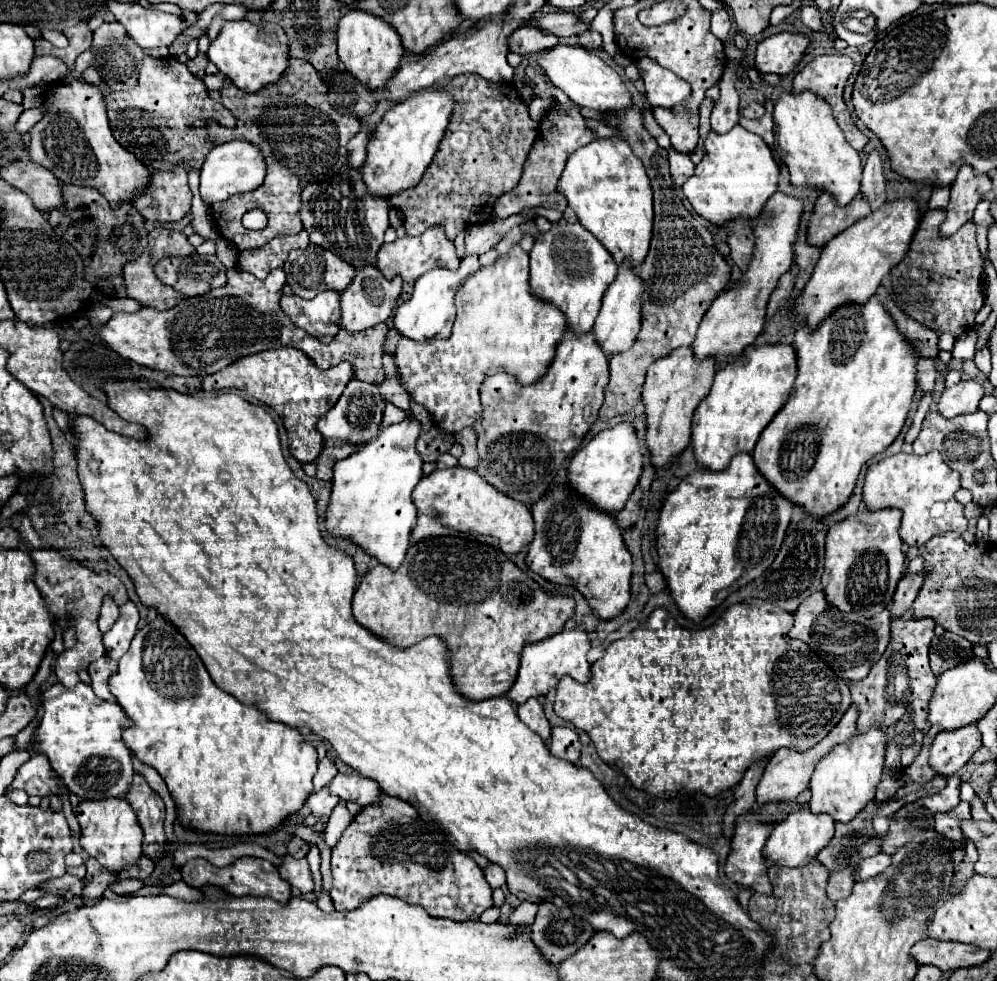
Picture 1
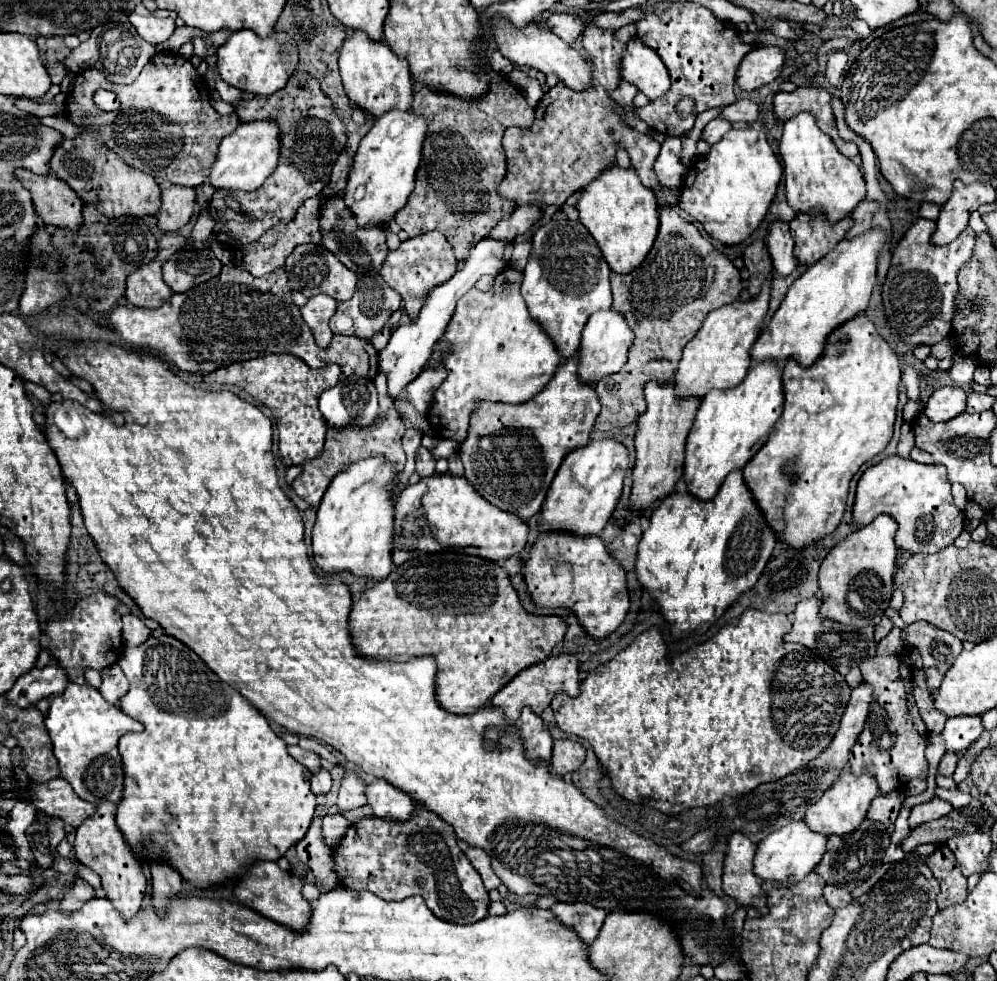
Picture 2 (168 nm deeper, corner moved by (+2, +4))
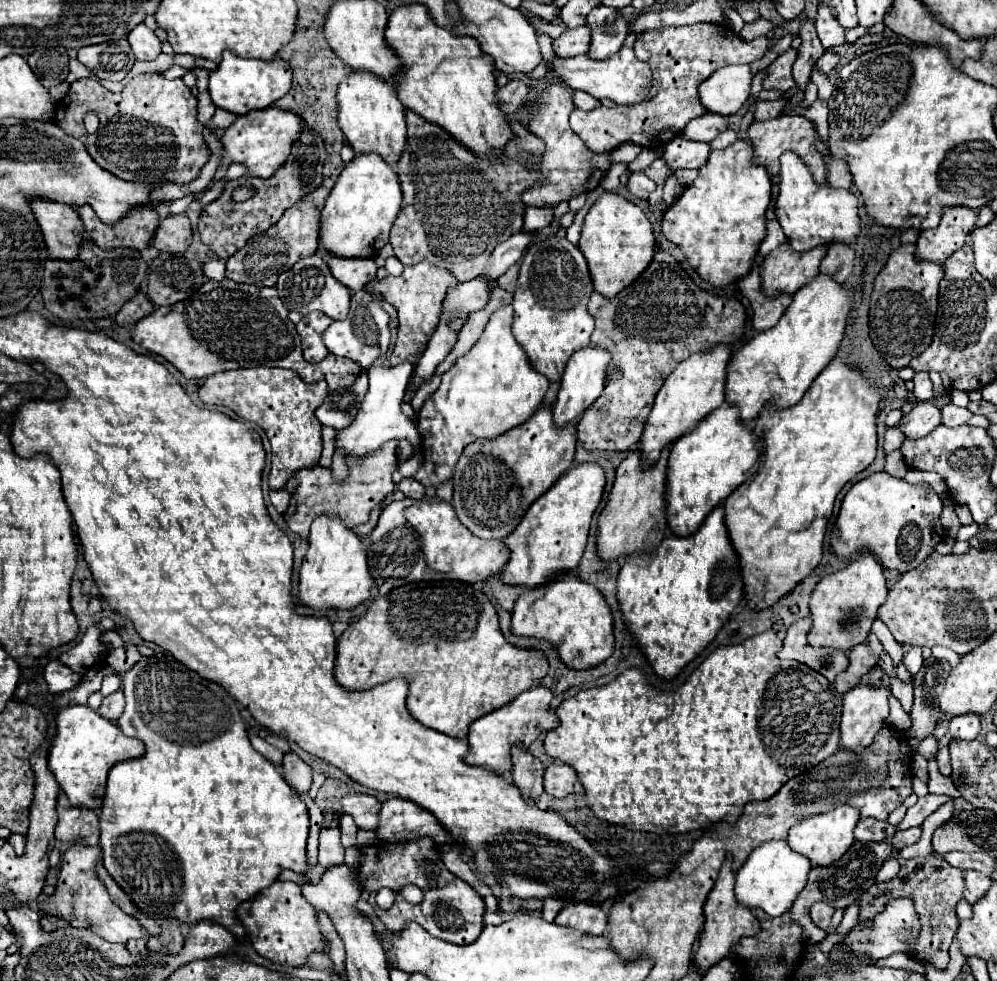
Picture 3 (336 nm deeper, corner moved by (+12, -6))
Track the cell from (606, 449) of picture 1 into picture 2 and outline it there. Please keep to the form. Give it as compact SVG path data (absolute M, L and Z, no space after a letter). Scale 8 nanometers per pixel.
M596 439L586 447L570 451L546 493L540 531L542 527L572 527L572 531L582 531L582 535L598 535L620 501L628 463L630 453L616 439Z

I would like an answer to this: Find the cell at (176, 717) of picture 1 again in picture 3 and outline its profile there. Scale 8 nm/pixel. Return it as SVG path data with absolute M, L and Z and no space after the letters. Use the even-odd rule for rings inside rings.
M140 659L130 671L126 671L122 675L122 691L126 695L126 709L124 709L122 717L118 719L118 725L124 735L144 741L146 753L140 759L116 764L107 777L106 795L104 795L102 809L100 809L102 863L104 863L106 871L110 873L110 877L126 891L126 895L138 907L138 911L142 911L146 915L156 915L156 917L178 919L180 923L186 923L186 925L196 925L198 921L216 921L216 923L224 925L226 929L230 929L236 935L236 939L242 941L246 937L246 929L236 919L238 905L242 901L250 899L252 895L256 895L258 891L262 891L264 887L272 885L284 869L292 869L298 873L310 871L308 857L306 857L306 839L308 839L308 827L310 827L308 809L300 801L298 793L284 781L284 777L278 773L278 769L250 745L246 725L244 725L240 713L236 711L236 701L218 683L202 679L198 673L190 671L186 665L182 665L178 661L160 663L160 661L152 661L152 659ZM154 905L166 905L172 911L154 911Z

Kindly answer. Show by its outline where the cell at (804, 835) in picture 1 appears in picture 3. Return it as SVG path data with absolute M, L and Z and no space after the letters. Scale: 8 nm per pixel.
M768 841L756 847L742 869L736 873L736 901L746 909L762 909L770 917L780 917L792 909L798 893L806 885L810 869L812 867L808 865L808 859L788 849L786 841Z

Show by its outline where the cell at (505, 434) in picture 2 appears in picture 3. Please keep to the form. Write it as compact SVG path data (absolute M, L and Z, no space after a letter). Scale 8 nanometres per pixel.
M542 405L530 421L524 425L500 435L494 441L476 441L464 449L456 463L454 471L454 511L464 527L468 527L480 539L504 539L508 533L516 529L528 507L548 491L574 463L574 449L576 447L576 427L566 425L558 429L552 421L550 407Z

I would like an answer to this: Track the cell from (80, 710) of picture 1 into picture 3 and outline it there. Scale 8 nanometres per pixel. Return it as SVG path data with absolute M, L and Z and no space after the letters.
M70 705L60 709L56 715L56 731L58 733L52 741L50 755L48 755L50 771L54 773L58 785L68 795L72 805L88 807L92 811L98 811L102 805L108 771L116 763L128 761L132 757L142 757L146 751L144 743L126 737L118 729L118 725L100 717L88 705Z

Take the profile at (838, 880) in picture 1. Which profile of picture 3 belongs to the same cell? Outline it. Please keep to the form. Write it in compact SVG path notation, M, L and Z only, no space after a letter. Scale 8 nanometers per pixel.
M814 903L812 909L810 909L810 915L812 915L812 921L814 921L820 929L828 929L830 919L832 919L832 915L834 915L834 907L828 905L828 903Z

